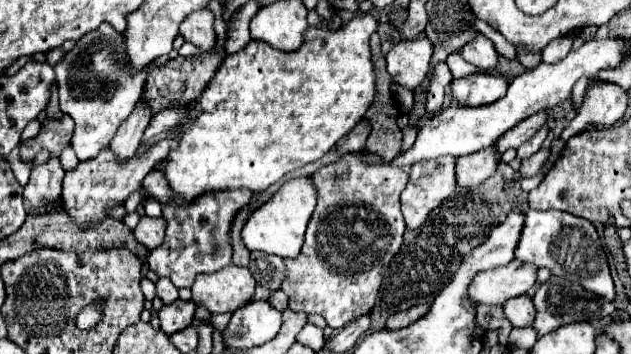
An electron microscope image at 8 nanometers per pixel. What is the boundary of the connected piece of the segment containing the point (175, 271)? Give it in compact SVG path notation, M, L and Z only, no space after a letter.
M232 189L232 191L220 191L220 193L204 193L204 197L196 197L196 201L192 201L192 205L180 205L180 209L176 209L174 205L162 205L162 217L166 219L168 229L166 229L164 243L160 247L152 249L148 255L150 269L158 277L168 277L180 289L180 287L192 287L194 277L198 273L214 273L214 271L230 265L232 247L230 247L228 229L232 225L236 211L240 207L244 207L250 201L250 197L252 197L252 191L248 191L248 189Z

